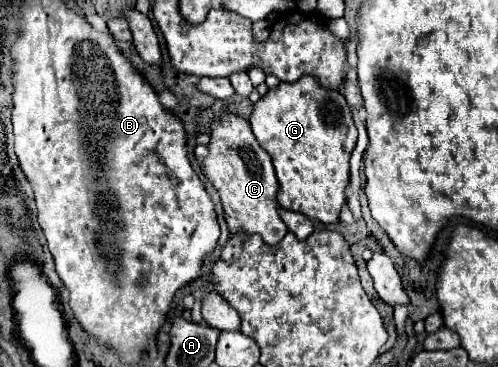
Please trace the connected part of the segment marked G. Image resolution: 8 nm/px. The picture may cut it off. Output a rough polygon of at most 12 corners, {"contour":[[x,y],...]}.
{"contour":[[282,81],[250,127],[280,207],[336,223],[358,137],[344,95]]}

